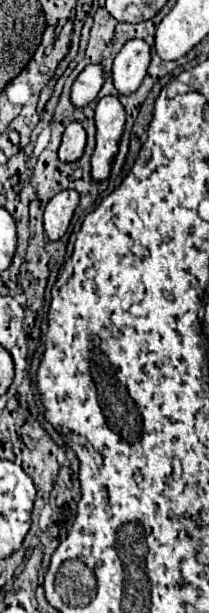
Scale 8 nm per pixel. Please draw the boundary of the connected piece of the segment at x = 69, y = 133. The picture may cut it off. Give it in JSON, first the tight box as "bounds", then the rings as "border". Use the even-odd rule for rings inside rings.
{"bounds":[58,122,86,162],"border":[[[72,122],[64,130],[58,156],[62,162],[76,162],[84,154],[84,146],[86,146],[86,132],[84,132],[82,124]]]}

